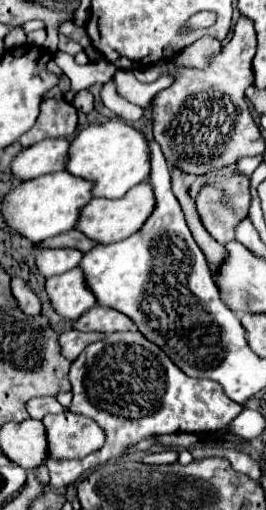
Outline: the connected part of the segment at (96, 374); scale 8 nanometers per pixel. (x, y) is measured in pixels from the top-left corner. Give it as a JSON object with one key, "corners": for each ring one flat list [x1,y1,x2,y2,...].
{"corners":[[138,331,112,333,112,335,106,335,102,341,88,345,70,367,70,383,72,383,70,411,94,419,104,429,106,443,102,449,86,455,84,459,48,463,50,489,54,489,54,491,66,489,76,479,80,479,84,473,88,473,90,469,94,469,110,459,122,457,124,449,130,443,142,441,144,437,164,435,164,433,196,433,196,435,218,433,220,429,226,429,234,421,234,417,238,417,238,413,242,411,242,407,238,407,234,401,230,401,230,397,226,397,224,389,218,383,214,383,210,379,188,377,170,361,170,357,166,353,162,353,162,349,158,349,154,343,146,341,146,337,142,337]]}

